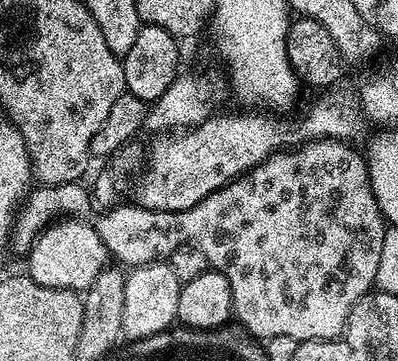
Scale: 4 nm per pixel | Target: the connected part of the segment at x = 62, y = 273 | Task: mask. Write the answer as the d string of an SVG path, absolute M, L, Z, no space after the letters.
M59 218L34 238L25 256L29 277L45 287L79 293L90 287L97 275L108 267L108 252L93 222L86 219Z

